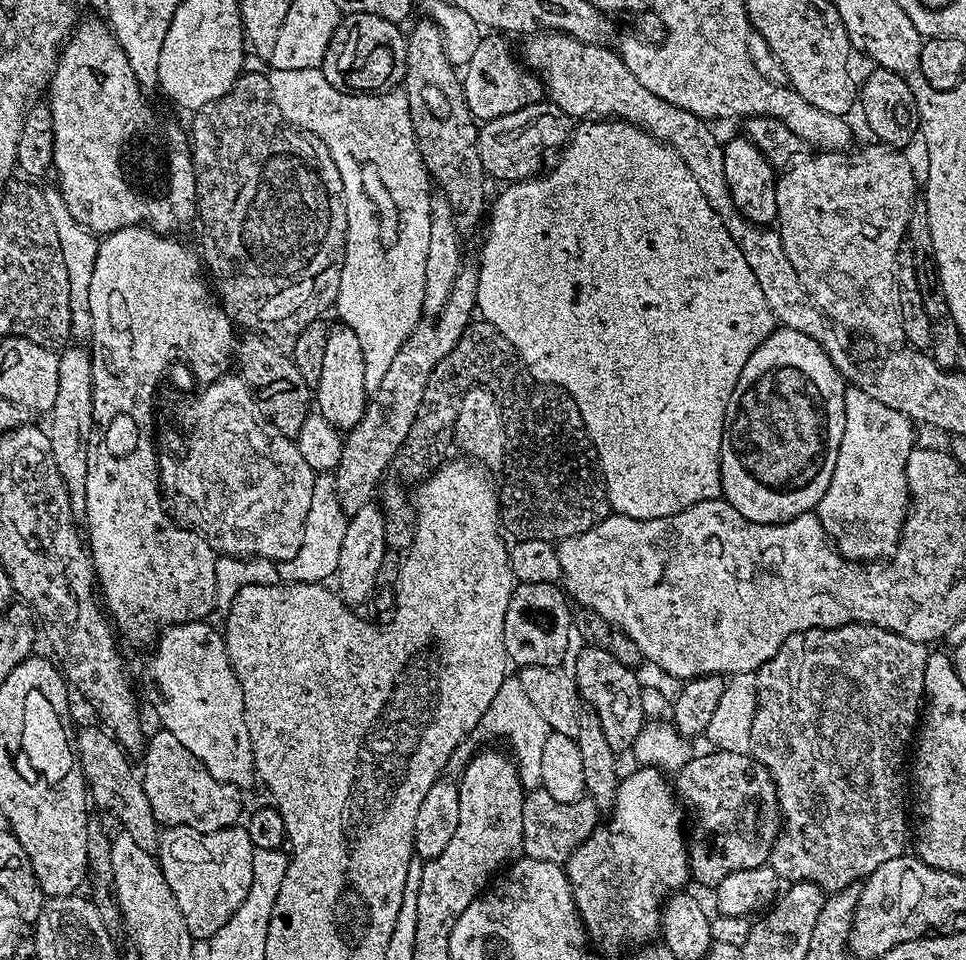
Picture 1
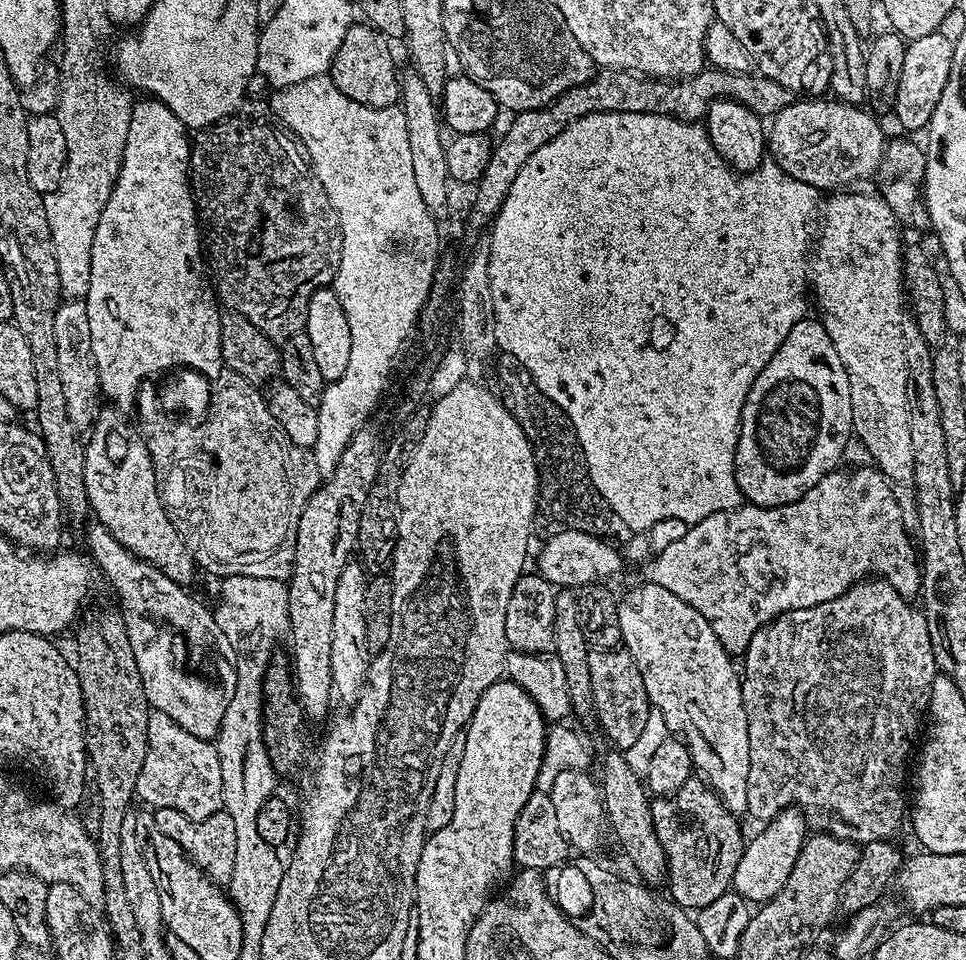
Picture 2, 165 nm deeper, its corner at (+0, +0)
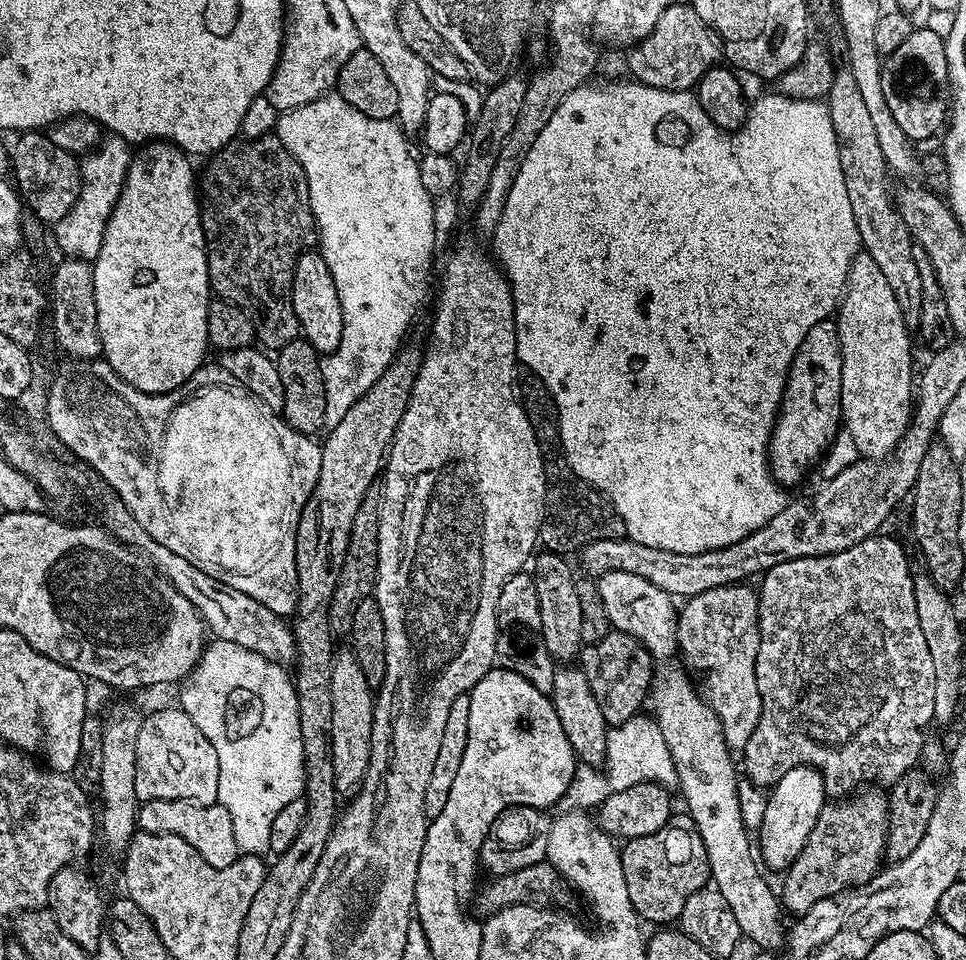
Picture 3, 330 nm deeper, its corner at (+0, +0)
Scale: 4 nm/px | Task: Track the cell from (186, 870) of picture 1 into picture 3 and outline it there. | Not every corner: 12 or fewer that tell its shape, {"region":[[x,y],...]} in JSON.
{"region":[[146,800],[142,828],[190,842],[215,868],[241,855],[222,805]]}

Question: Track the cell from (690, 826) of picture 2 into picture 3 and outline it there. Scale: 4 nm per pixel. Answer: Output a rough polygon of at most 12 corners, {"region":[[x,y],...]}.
{"region":[[695,827],[627,841],[622,870],[639,919],[664,926],[710,880]]}

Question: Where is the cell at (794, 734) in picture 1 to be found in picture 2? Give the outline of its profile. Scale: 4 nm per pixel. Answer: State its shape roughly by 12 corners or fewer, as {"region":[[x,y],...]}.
{"region":[[887,580],[777,616],[740,689],[747,815],[906,820],[938,675]]}

